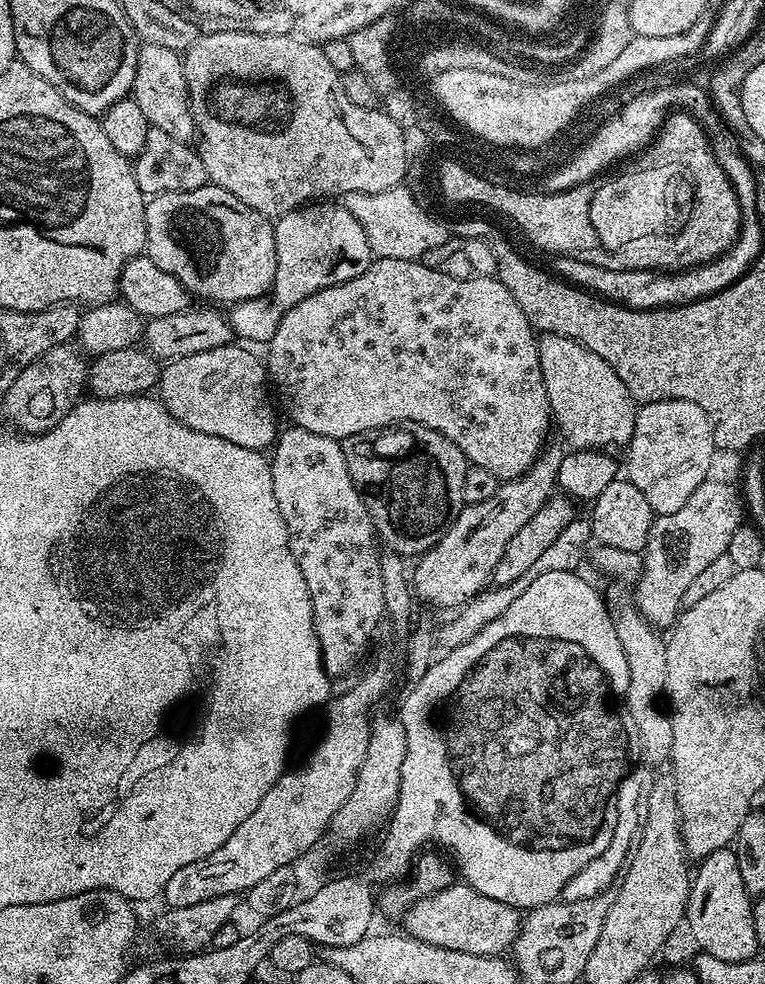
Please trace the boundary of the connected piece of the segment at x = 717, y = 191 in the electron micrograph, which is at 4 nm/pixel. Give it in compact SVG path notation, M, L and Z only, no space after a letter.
M673 111L665 120L660 132L655 136L655 140L650 145L652 160L656 162L667 162L679 166L692 181L694 189L694 199L692 202L692 212L688 215L688 221L670 236L659 236L658 234L646 234L642 238L634 238L626 242L626 246L617 248L598 247L594 250L582 250L578 254L578 259L587 264L598 266L602 270L646 270L647 272L684 272L687 268L696 268L700 264L709 264L714 258L721 256L723 252L728 252L730 246L740 236L740 207L738 206L738 194L734 194L734 186L730 178L726 178L726 170L714 158L714 154L708 145L706 134L702 126L694 117L685 111Z

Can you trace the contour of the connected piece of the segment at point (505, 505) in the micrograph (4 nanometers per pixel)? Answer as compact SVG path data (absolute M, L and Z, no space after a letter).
M549 443L519 480L505 480L497 487L494 498L461 508L440 541L415 561L414 596L417 601L425 600L428 604L455 610L489 587L494 566L498 566L498 558L502 558L502 550L506 550L510 538L514 538L557 491L558 466L562 466L566 454L561 448Z

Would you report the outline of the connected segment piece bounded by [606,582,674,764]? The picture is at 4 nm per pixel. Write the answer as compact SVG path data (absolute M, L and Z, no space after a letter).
M612 582L607 585L606 603L608 613L618 633L618 642L622 642L622 654L626 654L628 681L624 705L634 718L638 730L639 747L644 748L644 756L652 764L660 764L669 759L674 746L674 726L671 711L666 707L666 640L659 636L653 624L638 610L633 593L625 585Z

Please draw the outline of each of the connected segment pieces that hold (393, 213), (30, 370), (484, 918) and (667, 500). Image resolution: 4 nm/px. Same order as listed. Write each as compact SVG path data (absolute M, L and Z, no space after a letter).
M389 192L376 197L358 194L358 202L364 202L364 210L362 214L354 213L354 218L358 218L362 230L366 230L366 242L370 242L373 257L420 260L428 250L434 250L447 242L444 228L440 224L433 224L424 212L420 212L406 192Z
M71 343L56 344L50 350L46 350L37 360L30 362L30 366L26 366L26 370L22 370L18 378L14 378L14 386L6 390L2 397L4 416L13 424L11 427L17 433L48 432L54 426L58 426L58 422L62 422L62 418L66 418L66 414L81 399L88 383L90 364L75 347L72 347Z
M454 882L411 904L402 917L402 923L407 935L430 946L462 950L462 954L500 956L507 953L516 941L521 919L521 913L506 902L498 902L498 898L486 898L486 894L478 894L478 890L468 884Z
M685 400L640 404L636 410L634 434L626 445L627 452L626 479L642 490L656 516L674 514L674 510L686 506L686 498L709 479L712 459L718 456L711 418L702 406Z

